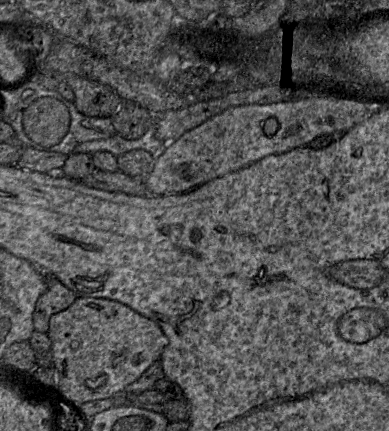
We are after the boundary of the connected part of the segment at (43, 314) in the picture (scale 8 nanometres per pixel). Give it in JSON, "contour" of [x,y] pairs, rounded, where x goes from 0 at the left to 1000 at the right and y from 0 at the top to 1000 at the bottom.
{"contour":[[[121,643],[121,671],[100,689],[85,724],[90,768],[121,773],[136,729],[175,715],[198,684],[139,643]]]}

